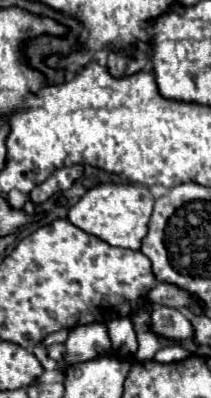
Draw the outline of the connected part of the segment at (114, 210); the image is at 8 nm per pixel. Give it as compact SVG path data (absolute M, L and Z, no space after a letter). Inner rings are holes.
M105 183L89 189L67 213L69 221L89 235L103 239L113 247L127 247L137 251L147 233L147 223L153 211L153 195L145 185Z

